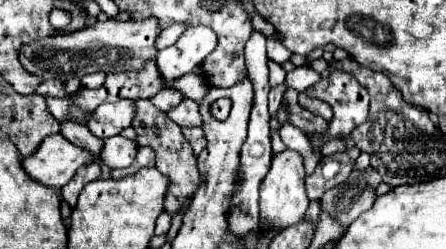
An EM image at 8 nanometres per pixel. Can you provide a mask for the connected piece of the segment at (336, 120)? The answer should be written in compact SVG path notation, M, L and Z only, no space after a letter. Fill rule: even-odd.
M334 70L326 80L318 80L312 88L306 90L308 96L312 98L318 98L318 100L324 100L332 106L334 110L334 118L330 122L330 128L326 134L312 134L310 140L312 140L312 146L314 150L320 150L320 146L328 140L328 138L340 138L340 136L348 136L356 126L360 126L366 118L368 118L368 94L366 94L366 88L358 84L358 80L348 74L348 72L342 72L342 70Z

